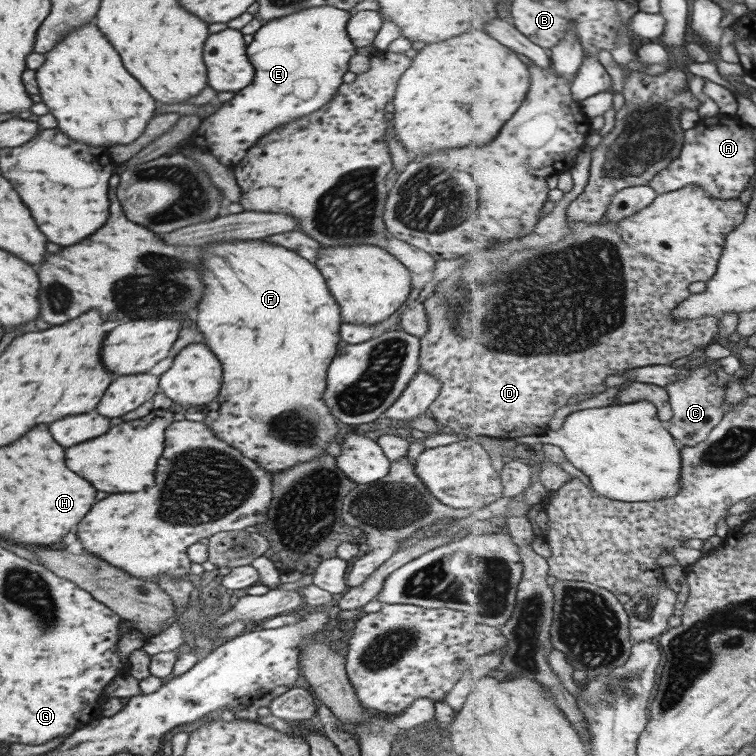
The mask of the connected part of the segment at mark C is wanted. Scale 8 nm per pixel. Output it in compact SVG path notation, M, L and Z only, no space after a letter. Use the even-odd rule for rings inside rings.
M701 365L691 371L691 376L687 380L671 382L666 387L670 394L674 415L665 424L672 431L677 442L680 442L684 447L695 446L704 442L710 436L713 428L723 421L726 414L725 410L723 410L723 403L725 402L727 386L720 385L714 371L712 365Z

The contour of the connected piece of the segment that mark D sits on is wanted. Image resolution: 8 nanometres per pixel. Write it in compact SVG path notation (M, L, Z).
M690 185L685 189L661 194L658 198L647 206L639 210L639 212L629 216L620 222L609 222L603 220L597 224L586 224L585 222L571 222L568 224L570 235L565 239L555 243L537 248L537 250L525 249L523 252L515 251L509 255L507 259L499 259L497 262L497 270L491 274L491 281L483 288L483 344L469 344L465 342L467 336L467 328L463 328L461 324L457 324L457 310L467 310L469 302L461 302L461 292L457 284L455 284L455 275L450 274L444 281L434 286L431 296L427 296L422 302L422 307L427 316L427 333L418 337L419 341L419 366L423 368L423 372L435 376L441 384L439 394L435 400L428 406L428 412L435 422L443 430L450 431L455 438L481 438L486 442L500 448L506 446L508 439L514 439L521 436L539 436L547 434L549 430L549 422L553 420L555 412L568 403L573 402L575 396L587 394L594 396L601 394L607 390L605 386L605 378L620 374L625 370L641 368L653 365L669 365L677 358L685 358L689 356L693 350L697 350L699 346L707 346L713 342L713 338L719 334L719 317L709 315L709 317L701 317L701 319L689 319L689 321L677 321L673 317L673 310L677 306L685 304L691 298L691 290L689 286L693 282L707 283L712 280L719 269L719 261L725 250L727 237L733 233L745 221L749 203L743 204L737 199L713 199L708 196L707 190L697 185Z

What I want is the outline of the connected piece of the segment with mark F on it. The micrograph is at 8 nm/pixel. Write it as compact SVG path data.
M260 239L251 240L251 242L219 242L219 244L209 244L205 248L207 248L207 258L203 262L203 268L205 268L203 284L207 288L205 288L205 294L203 294L203 300L201 300L203 304L199 306L199 318L205 318L205 320L197 320L196 328L202 334L203 344L209 347L209 350L220 362L222 385L218 390L218 395L204 406L202 413L205 417L202 424L209 427L208 430L213 432L217 438L223 440L225 444L239 450L245 458L257 462L269 475L273 472L277 474L277 472L287 470L295 464L301 464L301 462L307 462L311 458L317 458L321 454L325 454L325 448L327 448L329 442L335 440L335 436L339 432L339 426L337 426L335 417L329 413L329 409L323 403L321 396L323 396L323 390L327 386L327 381L325 381L327 366L329 366L331 358L337 354L337 348L342 344L339 339L339 324L341 322L339 307L331 293L329 293L325 279L315 268L315 265L307 262L305 258L301 258L301 256L287 250L287 248L283 248L283 246L265 244Z

